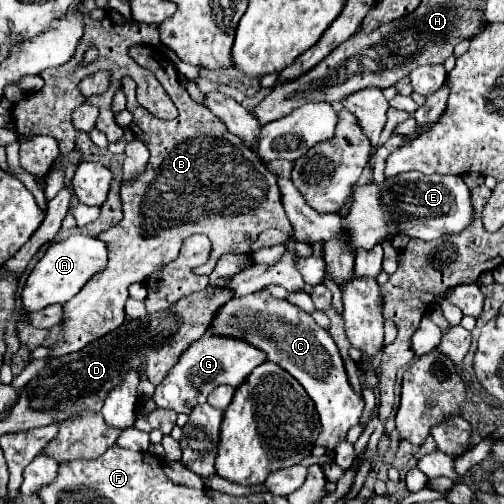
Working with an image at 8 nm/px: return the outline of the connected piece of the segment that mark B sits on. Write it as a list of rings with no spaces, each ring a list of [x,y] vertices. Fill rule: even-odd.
[[[131,47],[129,55],[156,75],[176,103],[178,117],[174,121],[152,117],[152,113],[136,101],[136,83],[130,77],[122,81],[122,91],[128,101],[126,109],[134,115],[130,131],[146,143],[150,159],[142,175],[122,183],[124,219],[98,235],[108,243],[108,267],[98,277],[92,277],[92,281],[64,305],[66,335],[54,345],[50,355],[80,351],[88,343],[120,327],[126,319],[124,305],[128,301],[128,287],[134,281],[146,281],[146,277],[174,261],[184,239],[194,233],[204,233],[212,241],[210,259],[204,267],[194,269],[196,275],[210,275],[222,255],[250,255],[252,243],[264,229],[278,229],[290,237],[294,235],[276,177],[250,147],[228,133],[224,121],[188,95],[180,85],[174,63],[168,61],[162,49],[143,49],[148,48]]]

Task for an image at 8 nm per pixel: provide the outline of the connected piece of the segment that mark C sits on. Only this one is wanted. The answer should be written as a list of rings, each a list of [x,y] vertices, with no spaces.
[[[258,291],[248,297],[236,299],[236,303],[226,303],[216,313],[210,331],[252,341],[252,345],[268,353],[268,361],[278,363],[304,385],[306,393],[318,409],[322,423],[322,433],[316,445],[326,447],[330,451],[336,449],[340,441],[346,441],[348,429],[360,421],[364,413],[364,397],[352,389],[342,355],[334,339],[326,329],[320,329],[314,323],[312,315],[304,313],[296,305],[274,299],[268,291]]]

